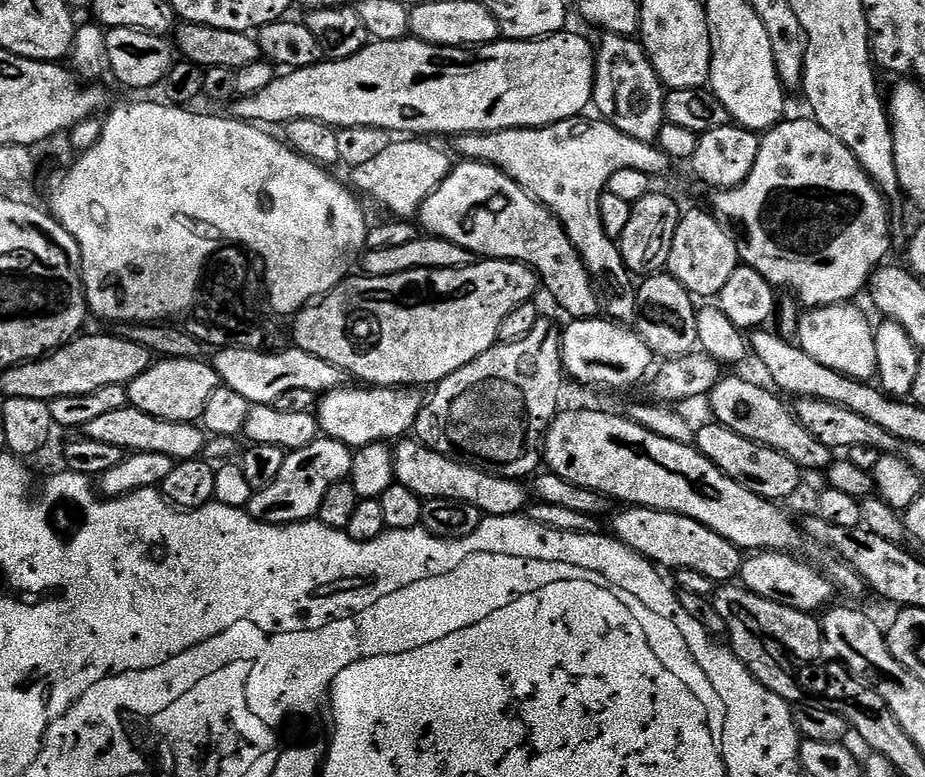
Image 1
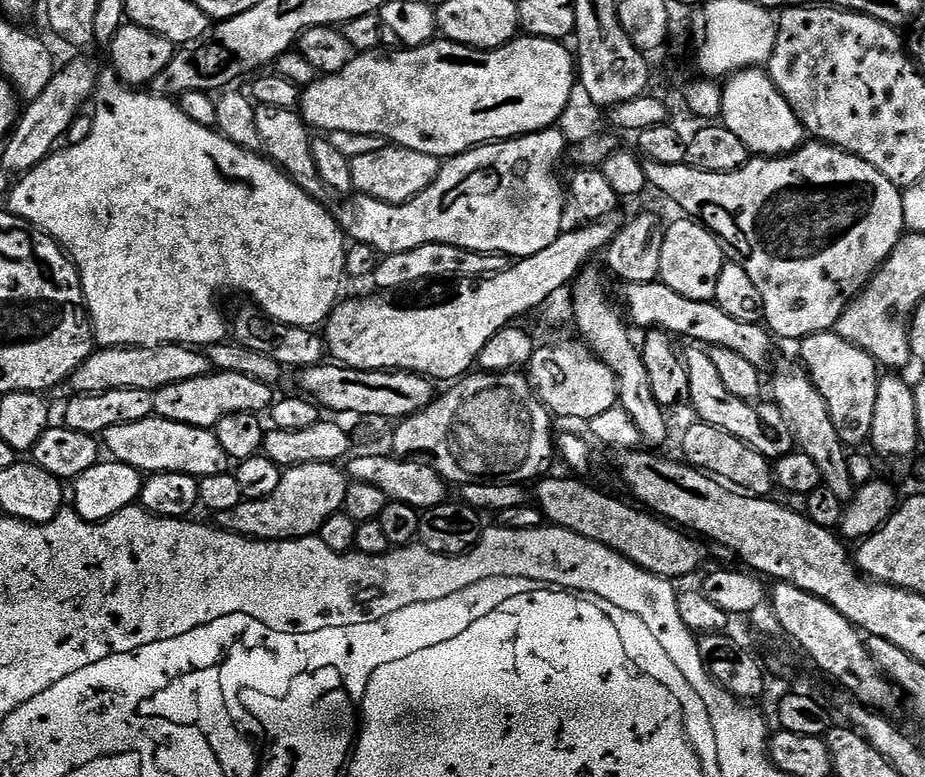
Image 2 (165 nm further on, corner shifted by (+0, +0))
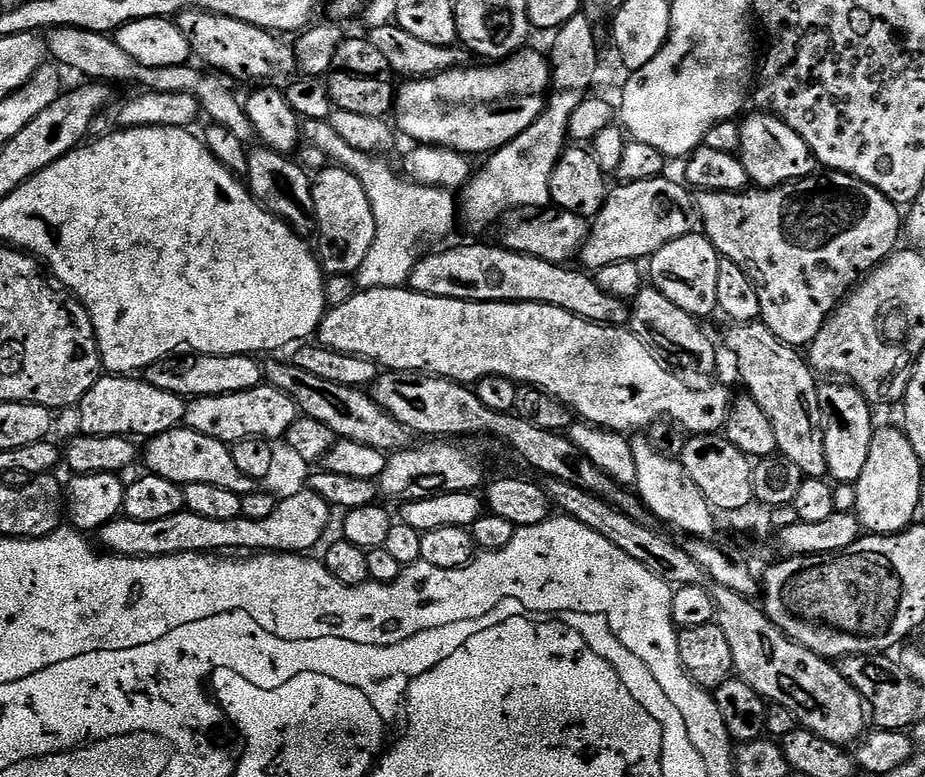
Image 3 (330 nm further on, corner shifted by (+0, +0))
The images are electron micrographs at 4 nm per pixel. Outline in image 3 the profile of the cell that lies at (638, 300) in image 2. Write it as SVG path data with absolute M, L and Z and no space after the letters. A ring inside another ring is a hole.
M460 244L445 252L421 255L408 276L407 287L418 294L438 298L503 304L549 304L595 324L627 325L630 320L629 305L617 296L606 294L606 290L598 286L595 275L572 267L512 252L503 246Z

